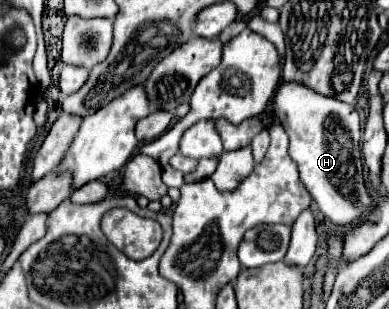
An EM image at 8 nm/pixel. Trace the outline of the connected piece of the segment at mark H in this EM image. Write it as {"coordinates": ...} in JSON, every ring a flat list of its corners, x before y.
{"coordinates":[[281,81,271,99,271,109,289,135,289,155,297,163,299,177,323,215,345,229,359,223,371,211,373,199,363,181,359,147,361,119,355,107,339,99,319,95,301,83]]}

